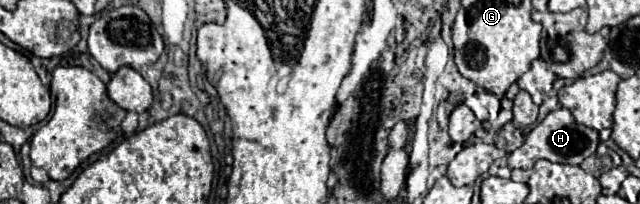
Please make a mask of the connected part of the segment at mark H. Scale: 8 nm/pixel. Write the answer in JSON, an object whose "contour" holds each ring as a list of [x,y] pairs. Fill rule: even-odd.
{"contour":[[[556,108],[528,132],[528,136],[520,148],[516,148],[512,154],[508,154],[508,166],[510,168],[532,168],[536,164],[536,160],[540,160],[540,158],[550,160],[550,162],[560,162],[560,164],[582,164],[584,158],[594,154],[598,144],[600,144],[600,138],[598,138],[596,130],[576,124],[570,110]]]}

